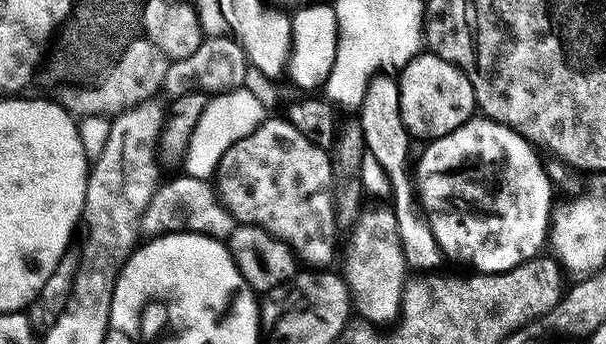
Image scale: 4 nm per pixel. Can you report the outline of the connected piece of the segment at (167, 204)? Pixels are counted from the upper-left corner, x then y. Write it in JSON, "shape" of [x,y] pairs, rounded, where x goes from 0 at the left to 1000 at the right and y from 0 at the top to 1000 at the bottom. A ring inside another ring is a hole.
{"shape":[[[302,503],[292,509],[292,520],[284,520],[279,532],[266,529],[259,541],[238,613],[228,625],[239,686],[256,689],[285,683],[289,672],[318,672],[328,683],[343,683],[348,695],[375,698],[393,651],[361,590],[355,547],[345,523],[322,520]]]}

